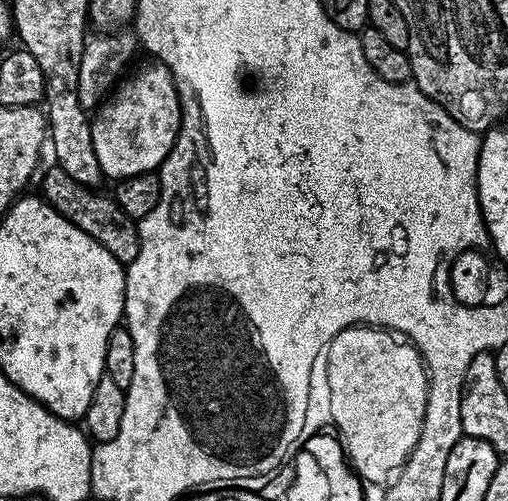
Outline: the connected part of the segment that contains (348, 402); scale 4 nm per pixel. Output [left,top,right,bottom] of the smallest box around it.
[324,325,428,484]

